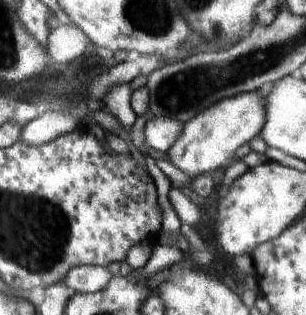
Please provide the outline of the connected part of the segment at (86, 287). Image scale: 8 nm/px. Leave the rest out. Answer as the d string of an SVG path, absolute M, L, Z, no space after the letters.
M81 265L74 266L70 269L70 272L66 274L66 278L63 283L69 288L73 288L75 293L81 292L93 293L101 292L107 288L109 280L111 280L112 274L107 267L93 266L93 265Z

